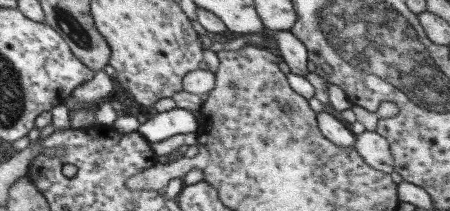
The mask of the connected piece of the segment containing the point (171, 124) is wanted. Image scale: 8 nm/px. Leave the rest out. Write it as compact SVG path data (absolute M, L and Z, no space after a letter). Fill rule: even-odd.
M173 107L172 109L155 113L150 119L140 124L136 130L146 138L148 143L161 142L175 134L189 134L195 132L197 121L191 111Z

